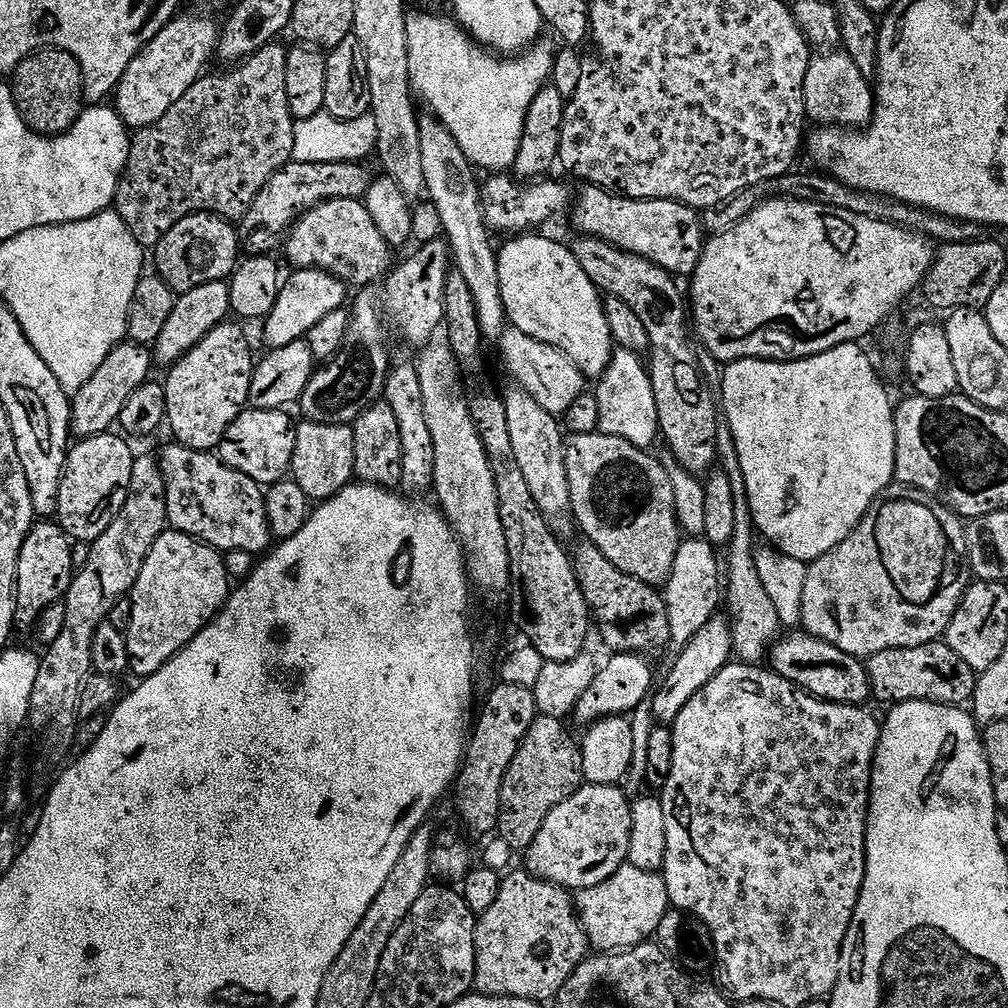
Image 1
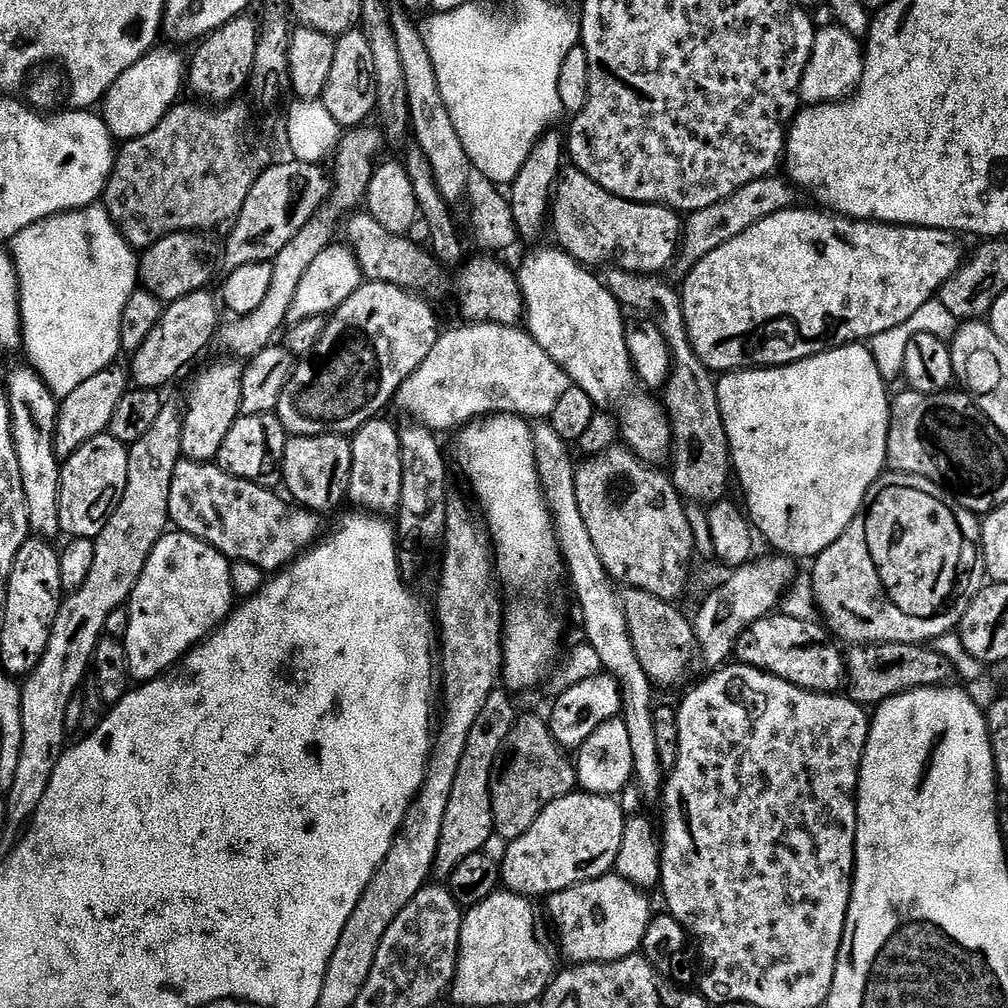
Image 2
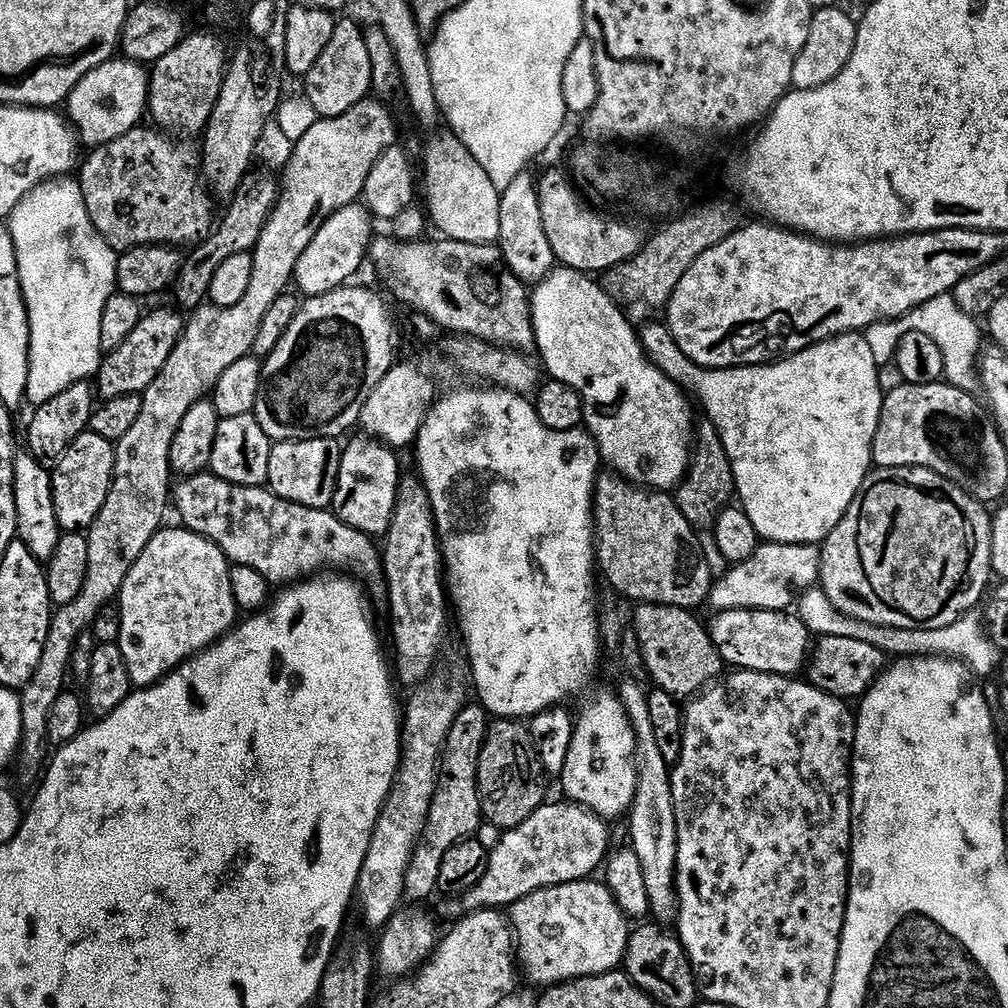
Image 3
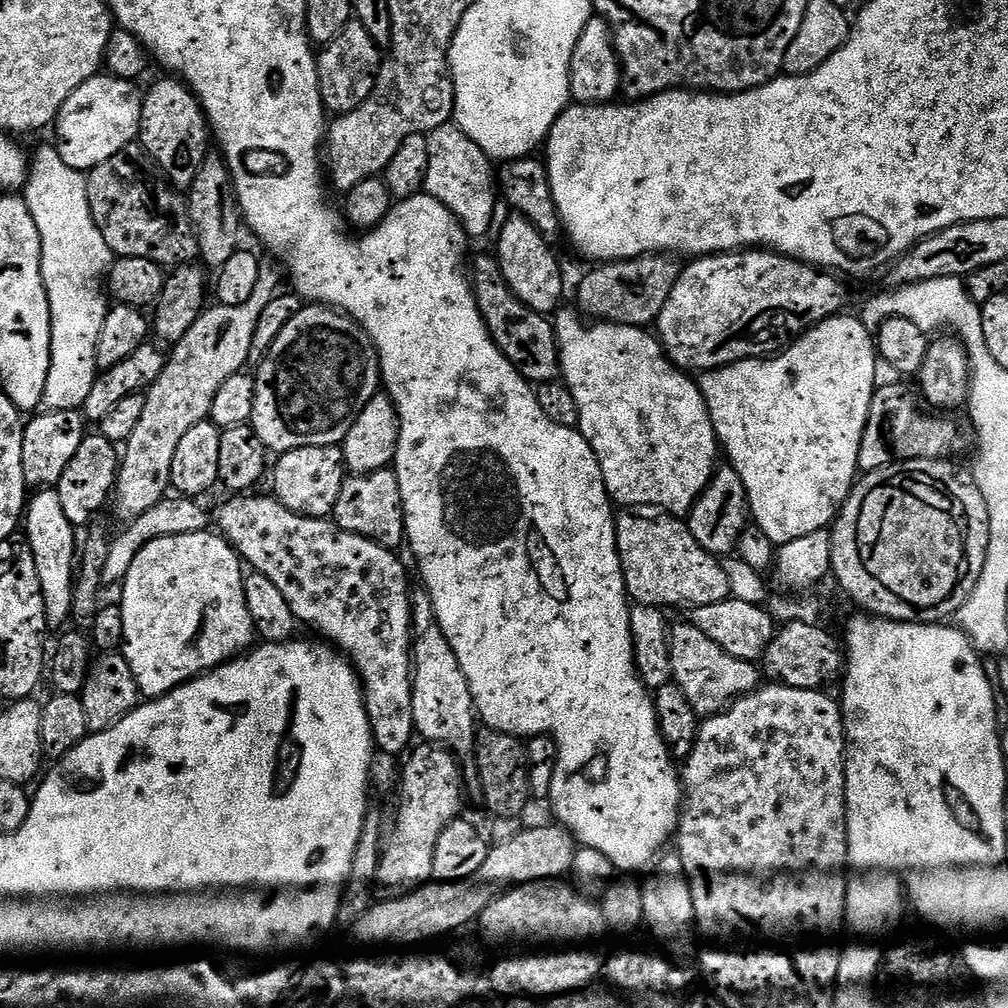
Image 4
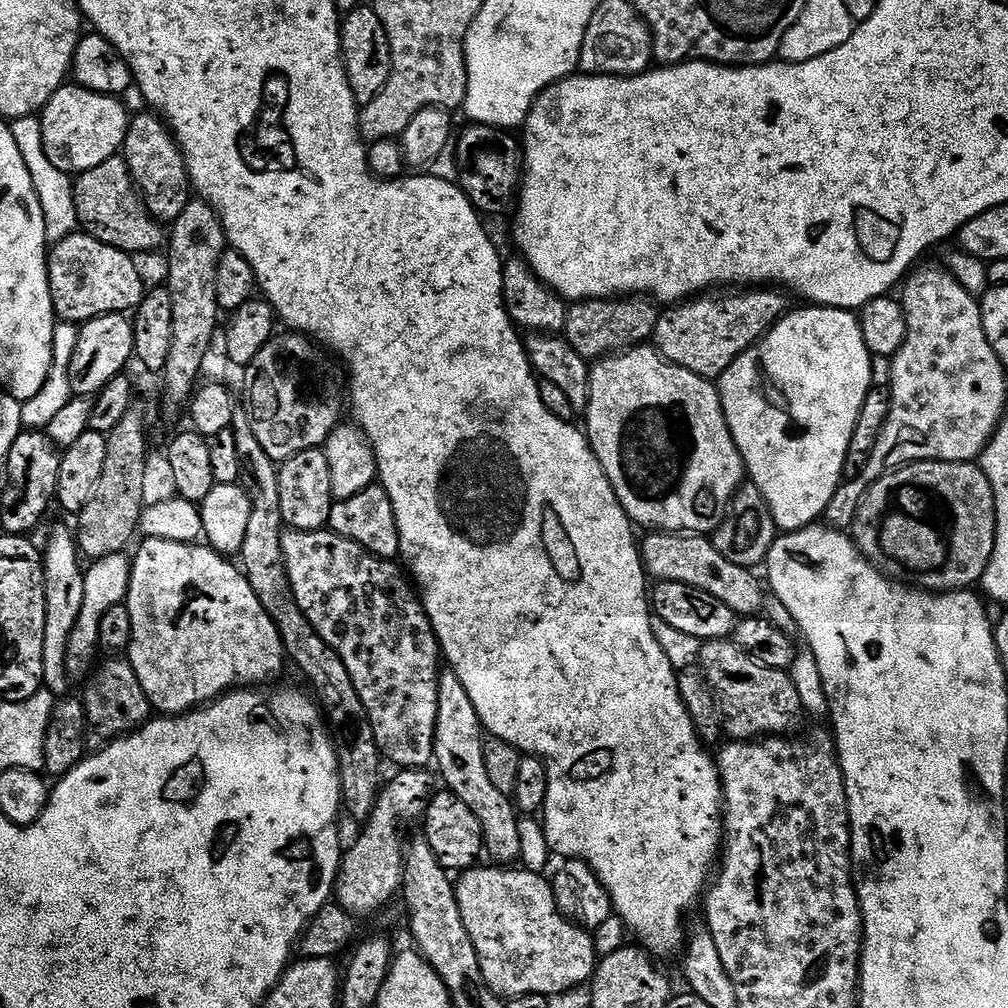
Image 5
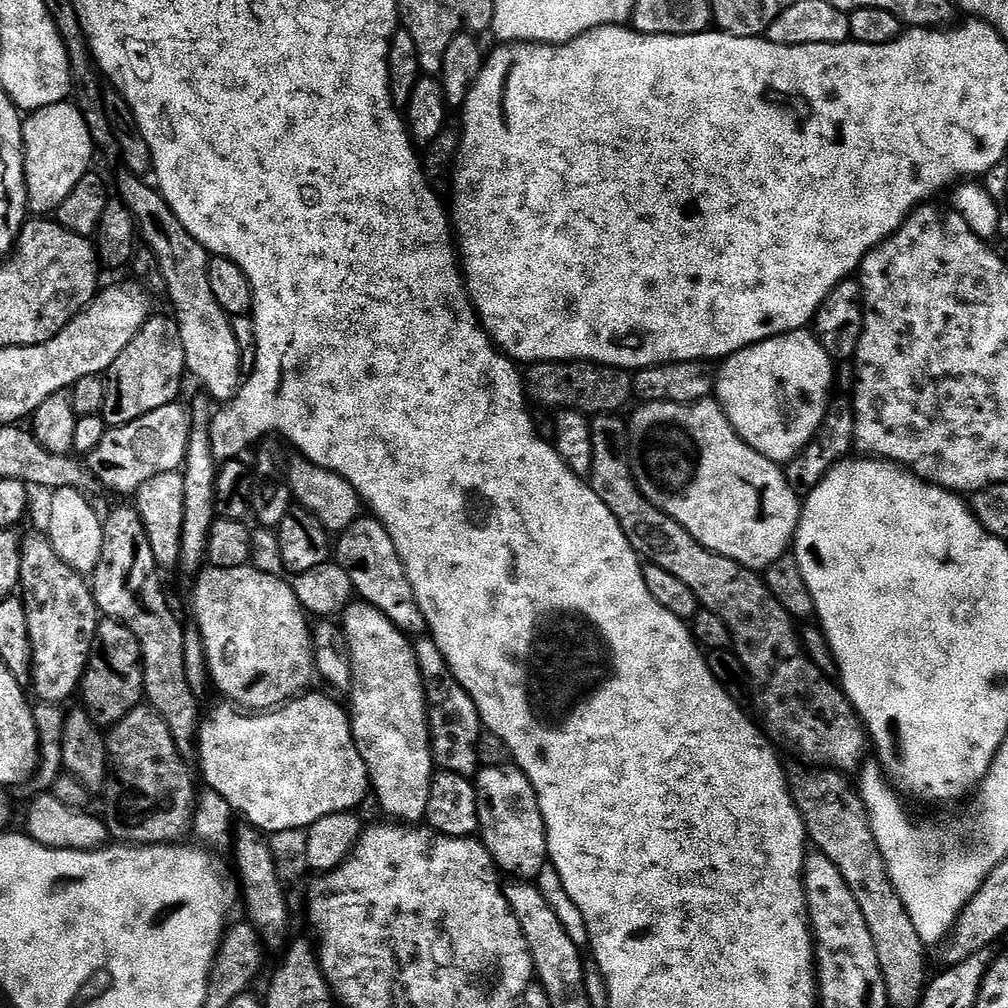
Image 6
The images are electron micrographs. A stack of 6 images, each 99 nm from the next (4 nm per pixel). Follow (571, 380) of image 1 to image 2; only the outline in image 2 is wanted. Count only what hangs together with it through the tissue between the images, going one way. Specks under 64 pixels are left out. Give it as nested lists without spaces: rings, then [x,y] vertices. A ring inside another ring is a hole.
[[[471,322],[463,326],[437,335],[434,350],[426,354],[426,362],[396,391],[395,407],[409,412],[415,423],[437,434],[445,434],[451,428],[463,429],[477,418],[498,412],[551,418],[554,406],[558,406],[562,394],[570,387],[564,368],[523,327]]]

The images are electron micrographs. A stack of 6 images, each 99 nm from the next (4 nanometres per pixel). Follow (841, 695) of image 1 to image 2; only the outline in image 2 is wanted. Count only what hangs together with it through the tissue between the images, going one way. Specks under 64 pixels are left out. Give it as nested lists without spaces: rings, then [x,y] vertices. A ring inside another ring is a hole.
[[[771,614],[755,621],[741,633],[737,638],[734,656],[739,663],[761,668],[771,676],[782,678],[807,692],[836,694],[845,687],[848,678],[846,656],[842,648],[840,652],[839,646],[823,623]]]

